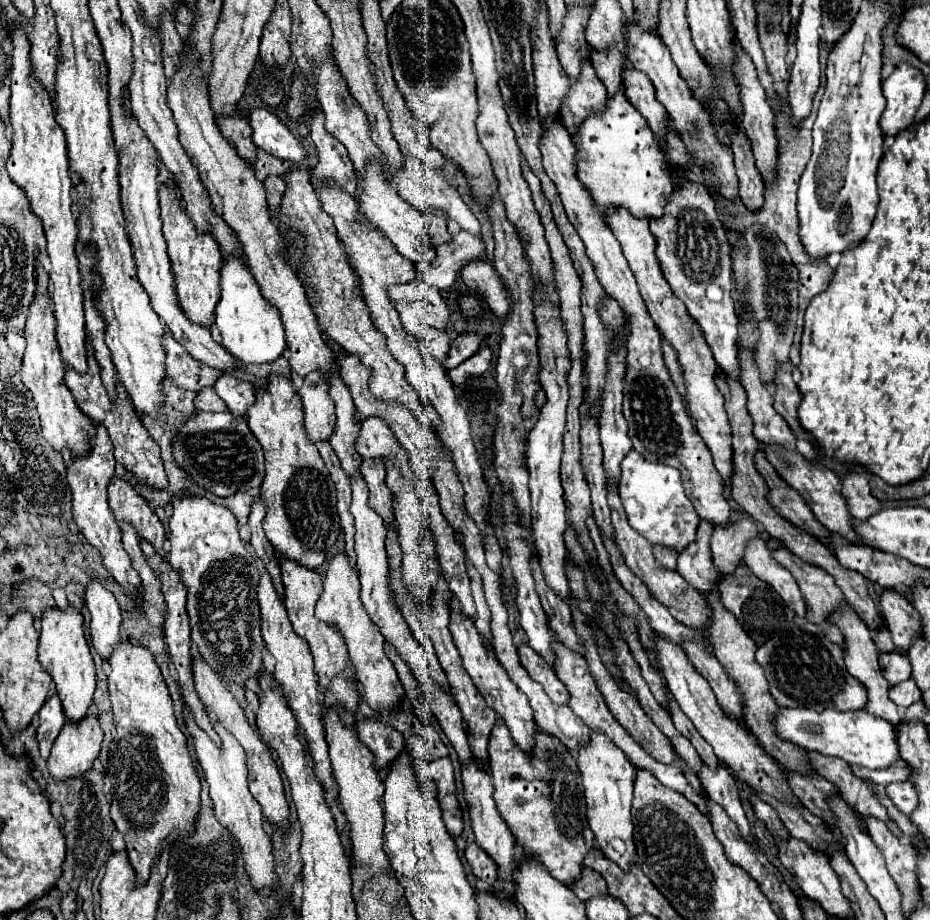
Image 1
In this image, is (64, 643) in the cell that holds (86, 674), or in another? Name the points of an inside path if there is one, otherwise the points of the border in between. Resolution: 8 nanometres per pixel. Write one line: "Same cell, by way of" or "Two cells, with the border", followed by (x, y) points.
Same cell, by way of (87, 671)

